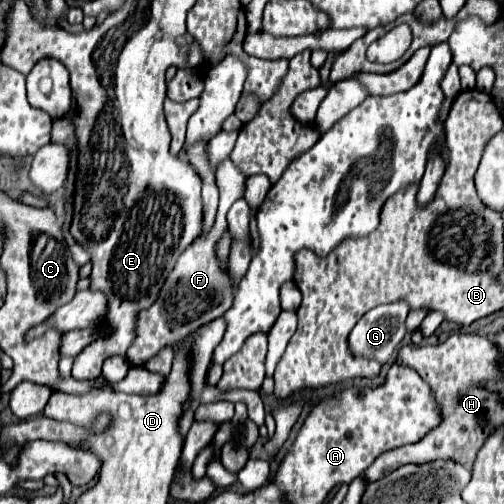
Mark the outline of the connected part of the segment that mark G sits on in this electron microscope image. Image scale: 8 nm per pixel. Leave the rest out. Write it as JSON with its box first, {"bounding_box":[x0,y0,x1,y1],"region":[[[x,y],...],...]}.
{"bounding_box":[347,302,409,364],"region":[[[405,302],[375,306],[351,330],[347,340],[349,350],[355,356],[373,358],[385,364],[405,336],[407,314],[409,306]]]}

